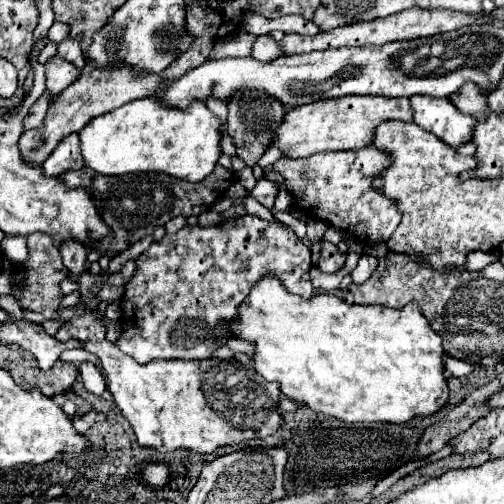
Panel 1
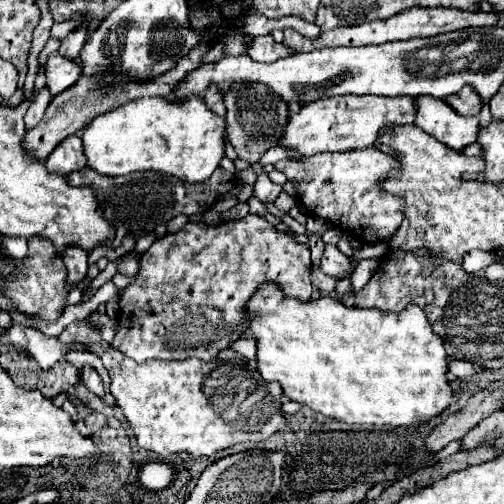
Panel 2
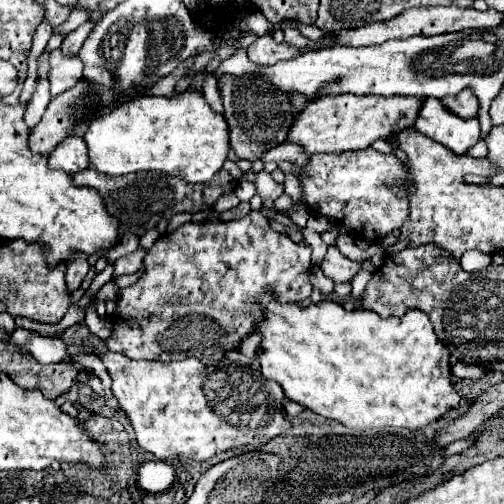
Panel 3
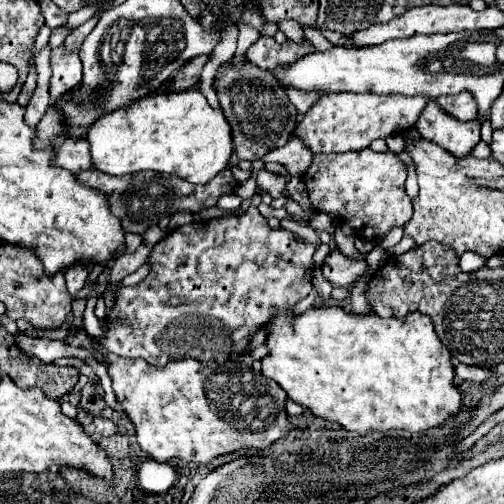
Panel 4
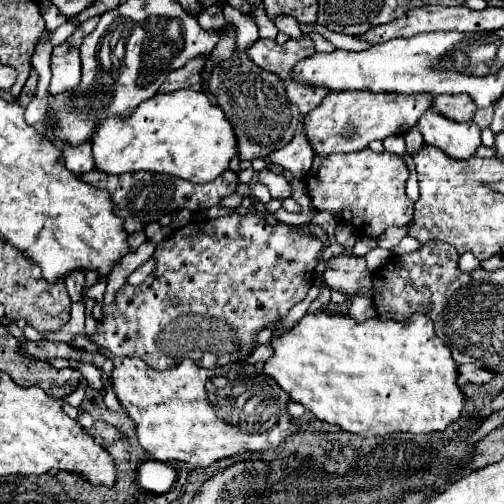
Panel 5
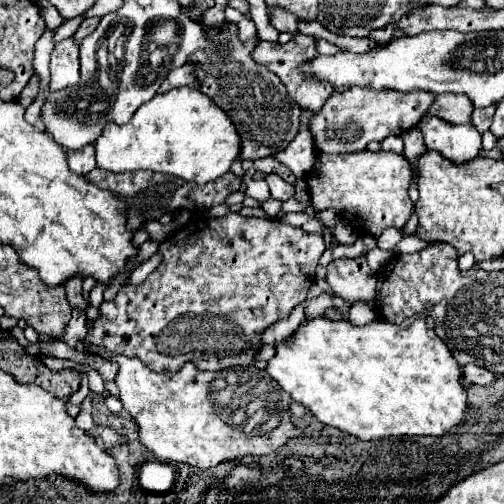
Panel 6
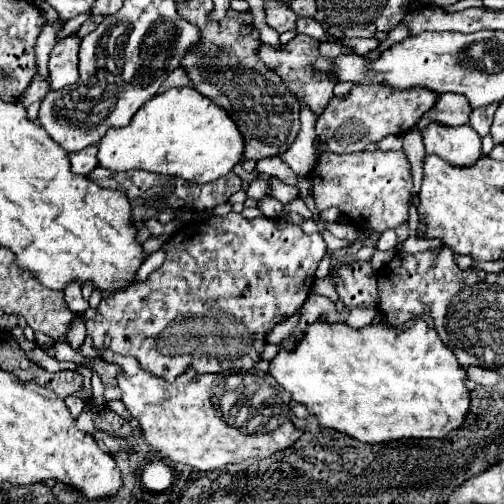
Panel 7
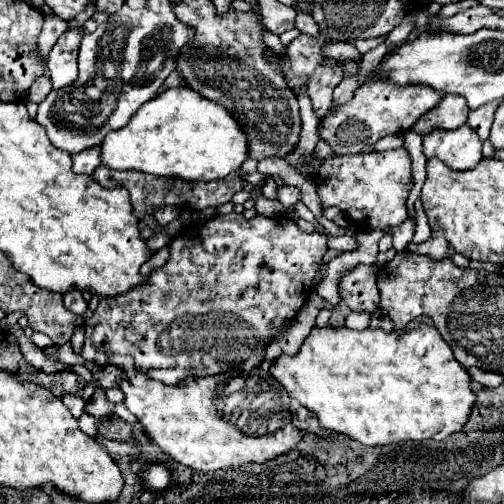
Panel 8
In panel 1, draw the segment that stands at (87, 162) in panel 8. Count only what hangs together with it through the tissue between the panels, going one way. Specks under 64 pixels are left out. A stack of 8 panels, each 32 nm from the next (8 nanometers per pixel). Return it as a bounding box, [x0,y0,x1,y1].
[44,134,84,176]

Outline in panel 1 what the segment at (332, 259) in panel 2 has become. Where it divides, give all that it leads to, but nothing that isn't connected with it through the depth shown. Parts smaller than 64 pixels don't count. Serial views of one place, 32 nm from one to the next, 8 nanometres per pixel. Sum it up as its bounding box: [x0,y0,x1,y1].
[318,242,346,274]

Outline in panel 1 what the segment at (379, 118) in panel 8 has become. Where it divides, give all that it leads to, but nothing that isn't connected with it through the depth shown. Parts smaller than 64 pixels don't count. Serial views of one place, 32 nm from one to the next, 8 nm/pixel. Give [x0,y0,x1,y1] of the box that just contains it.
[274,96,412,158]

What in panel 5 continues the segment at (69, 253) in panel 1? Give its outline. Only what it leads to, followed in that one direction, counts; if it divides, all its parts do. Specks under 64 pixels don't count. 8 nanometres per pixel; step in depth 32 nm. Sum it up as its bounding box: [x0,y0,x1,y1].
[64,272,84,302]

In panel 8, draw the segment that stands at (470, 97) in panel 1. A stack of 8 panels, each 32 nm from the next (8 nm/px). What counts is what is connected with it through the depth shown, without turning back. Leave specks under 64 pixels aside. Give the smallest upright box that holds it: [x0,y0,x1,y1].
[410,94,468,136]

